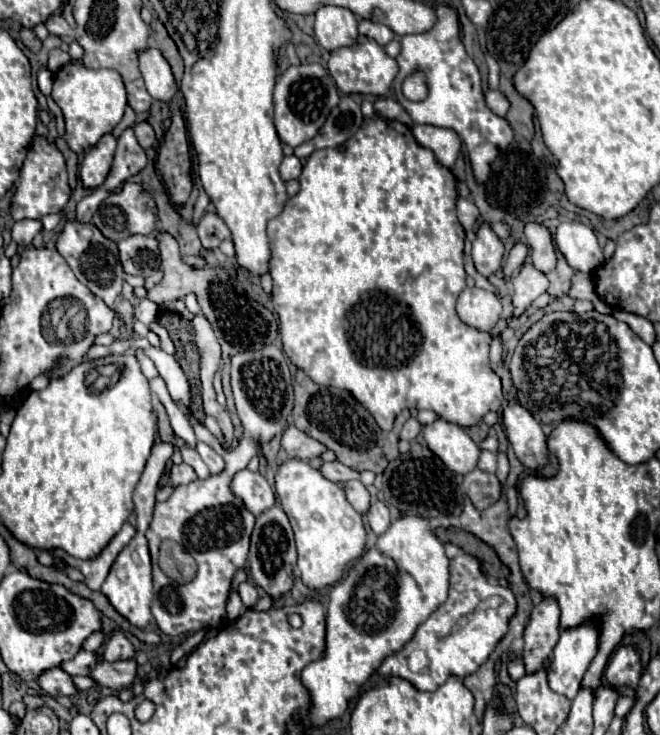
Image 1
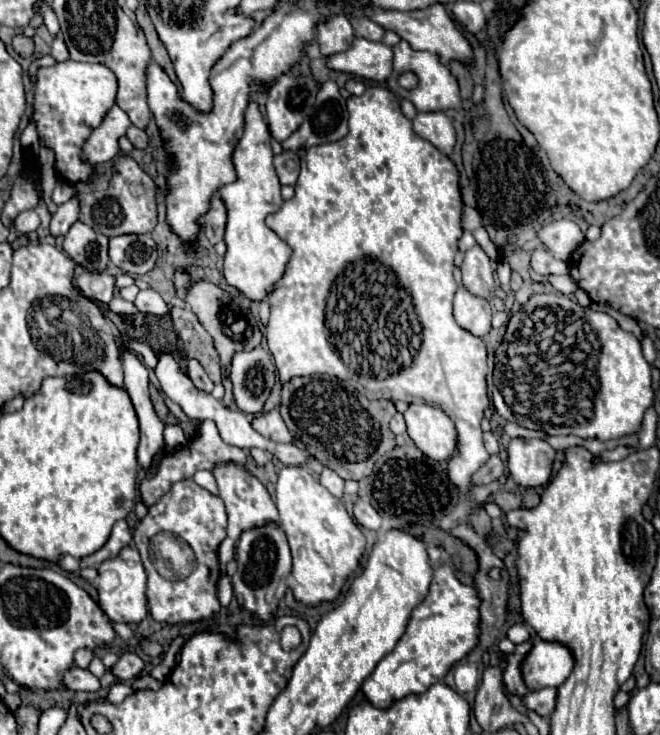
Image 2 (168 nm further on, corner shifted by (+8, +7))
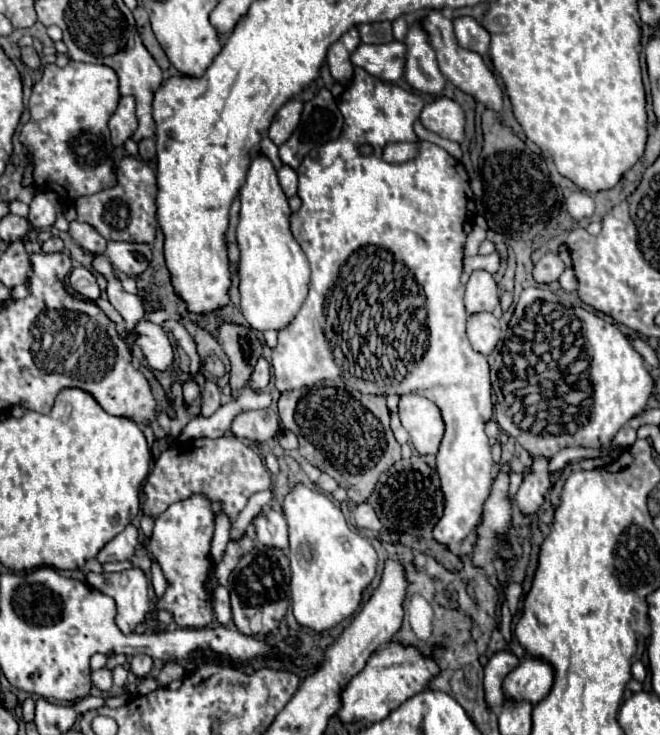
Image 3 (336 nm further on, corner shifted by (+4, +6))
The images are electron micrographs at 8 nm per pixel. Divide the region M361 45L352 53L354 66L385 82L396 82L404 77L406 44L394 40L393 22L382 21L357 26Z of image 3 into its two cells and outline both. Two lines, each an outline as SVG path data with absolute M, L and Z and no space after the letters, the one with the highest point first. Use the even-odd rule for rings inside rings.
M391 21L365 23L358 25L357 29L360 32L361 43L383 44L394 40Z
M393 40L390 43L361 43L352 53L354 66L385 82L396 82L404 77L406 66L406 44Z

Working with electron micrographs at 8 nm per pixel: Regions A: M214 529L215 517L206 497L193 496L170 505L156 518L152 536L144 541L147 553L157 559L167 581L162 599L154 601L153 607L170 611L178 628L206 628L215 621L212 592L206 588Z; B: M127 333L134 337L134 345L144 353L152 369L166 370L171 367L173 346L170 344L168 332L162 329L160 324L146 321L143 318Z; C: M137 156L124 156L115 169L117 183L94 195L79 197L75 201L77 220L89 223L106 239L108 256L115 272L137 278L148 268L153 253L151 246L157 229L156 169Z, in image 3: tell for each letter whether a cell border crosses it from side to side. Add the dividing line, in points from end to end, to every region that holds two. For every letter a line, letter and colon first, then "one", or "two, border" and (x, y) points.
A: one
B: one
C: two, border (107, 242), (110, 240), (143, 242), (150, 246)

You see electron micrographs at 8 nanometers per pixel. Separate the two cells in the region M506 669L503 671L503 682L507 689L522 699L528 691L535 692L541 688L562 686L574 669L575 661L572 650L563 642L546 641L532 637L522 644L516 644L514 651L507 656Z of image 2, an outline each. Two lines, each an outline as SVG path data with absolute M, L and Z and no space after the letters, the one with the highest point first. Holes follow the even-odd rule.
M531 637L529 640L516 644L514 651L507 656L506 669L503 671L503 682L507 689L522 699L528 692L528 687L522 675L522 661L525 660L528 652L532 650L534 639Z
M534 640L532 650L522 661L522 675L528 691L562 686L574 669L572 650L563 642Z

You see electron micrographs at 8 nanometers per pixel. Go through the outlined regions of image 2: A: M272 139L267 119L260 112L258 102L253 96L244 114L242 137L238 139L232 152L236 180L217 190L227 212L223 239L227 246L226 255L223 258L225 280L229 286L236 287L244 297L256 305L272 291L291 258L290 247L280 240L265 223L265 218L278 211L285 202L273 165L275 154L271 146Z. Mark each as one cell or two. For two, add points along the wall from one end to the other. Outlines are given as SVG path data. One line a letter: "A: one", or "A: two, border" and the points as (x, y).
A: one

